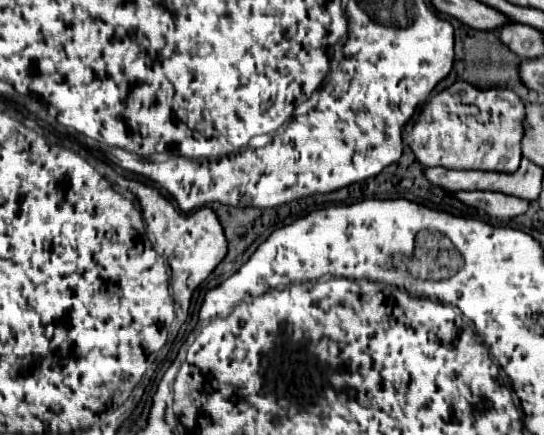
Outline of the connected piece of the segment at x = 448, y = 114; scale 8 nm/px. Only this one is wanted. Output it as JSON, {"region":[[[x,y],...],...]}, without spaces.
{"region":[[[458,81],[434,95],[412,127],[408,143],[424,167],[480,169],[512,173],[520,165],[520,143],[524,137],[526,105],[510,89],[480,91],[470,83]]]}

